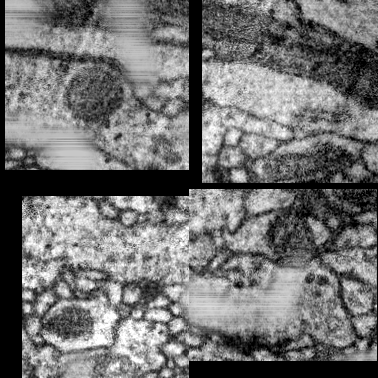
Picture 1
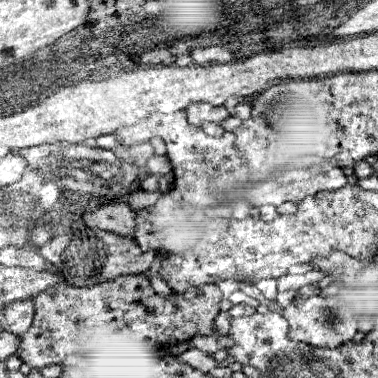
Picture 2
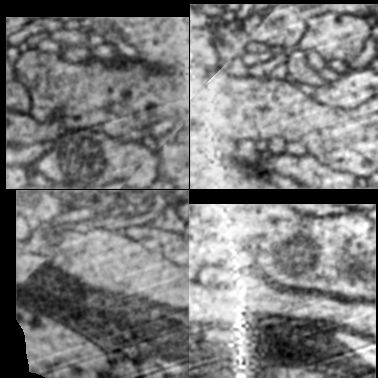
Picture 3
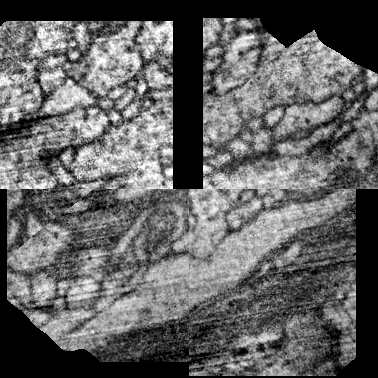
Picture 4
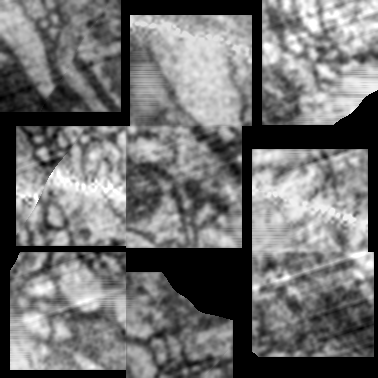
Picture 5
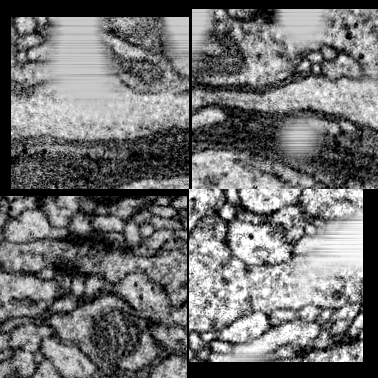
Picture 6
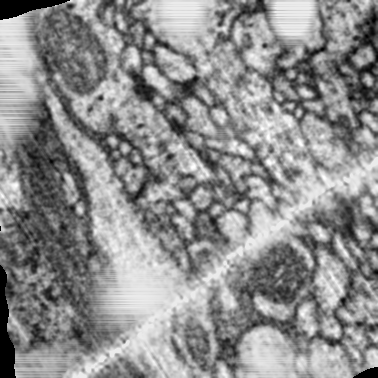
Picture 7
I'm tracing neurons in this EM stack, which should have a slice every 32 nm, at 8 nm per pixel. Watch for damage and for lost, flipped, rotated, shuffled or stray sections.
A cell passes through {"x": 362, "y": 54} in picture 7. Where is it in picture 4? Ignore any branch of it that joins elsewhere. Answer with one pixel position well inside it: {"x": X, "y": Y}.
{"x": 81, "y": 34}

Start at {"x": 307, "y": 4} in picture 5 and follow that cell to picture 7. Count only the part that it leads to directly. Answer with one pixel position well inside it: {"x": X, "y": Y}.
{"x": 178, "y": 68}

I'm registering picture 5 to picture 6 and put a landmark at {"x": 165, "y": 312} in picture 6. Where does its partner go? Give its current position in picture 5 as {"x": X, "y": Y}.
{"x": 128, "y": 139}

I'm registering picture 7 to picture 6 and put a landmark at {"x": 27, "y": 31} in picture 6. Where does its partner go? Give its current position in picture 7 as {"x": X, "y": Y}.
{"x": 194, "y": 206}

